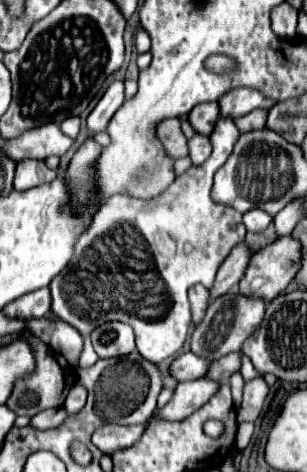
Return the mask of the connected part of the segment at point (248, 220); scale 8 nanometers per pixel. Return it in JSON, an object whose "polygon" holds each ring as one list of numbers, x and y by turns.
{"polygon":[[251,209,247,211,247,215,243,215,243,223,247,227,247,231,263,231,267,229,267,225,273,221,273,217,269,213,263,213,263,209]]}

